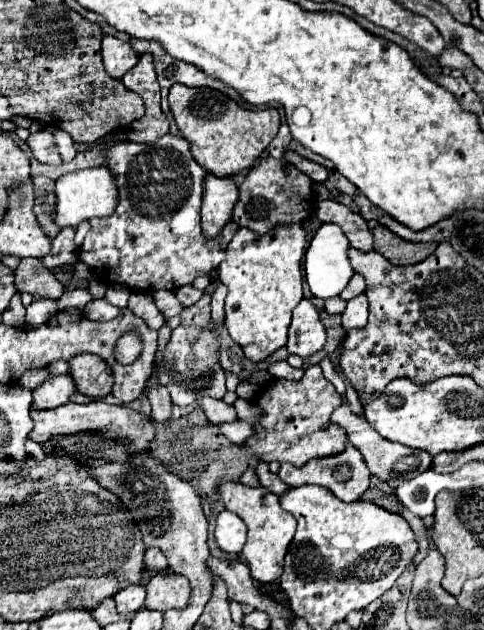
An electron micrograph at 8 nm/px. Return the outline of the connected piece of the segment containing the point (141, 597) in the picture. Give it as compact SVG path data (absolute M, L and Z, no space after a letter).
M128 586L124 590L120 590L116 596L116 610L118 614L128 614L128 612L136 612L138 608L144 606L146 600L146 588L144 586Z

